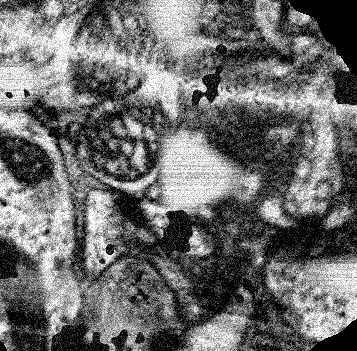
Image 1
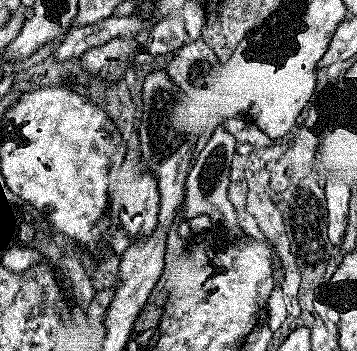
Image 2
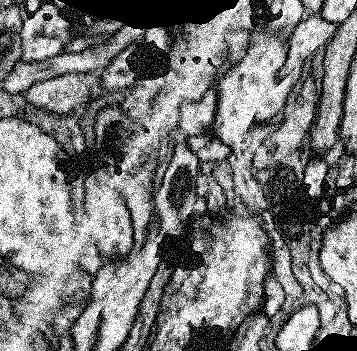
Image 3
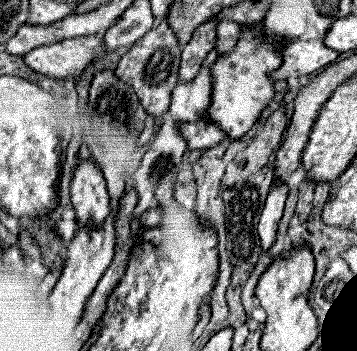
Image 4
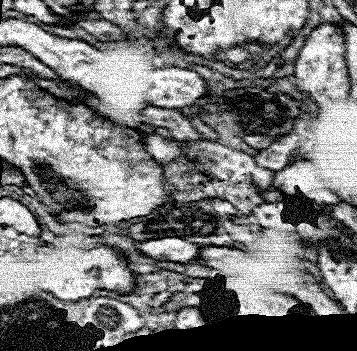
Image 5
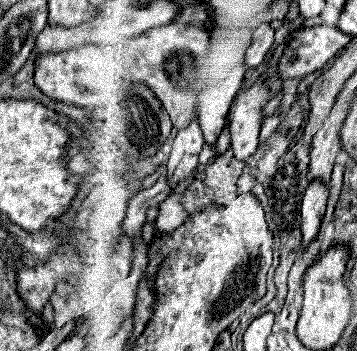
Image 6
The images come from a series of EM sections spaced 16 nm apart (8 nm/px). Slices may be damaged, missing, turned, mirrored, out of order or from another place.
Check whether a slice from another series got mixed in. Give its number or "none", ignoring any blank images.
1

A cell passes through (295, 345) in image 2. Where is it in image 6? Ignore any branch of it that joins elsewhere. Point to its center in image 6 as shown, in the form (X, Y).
(255, 341)

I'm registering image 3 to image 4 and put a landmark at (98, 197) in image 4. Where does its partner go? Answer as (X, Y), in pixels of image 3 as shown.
(122, 230)

